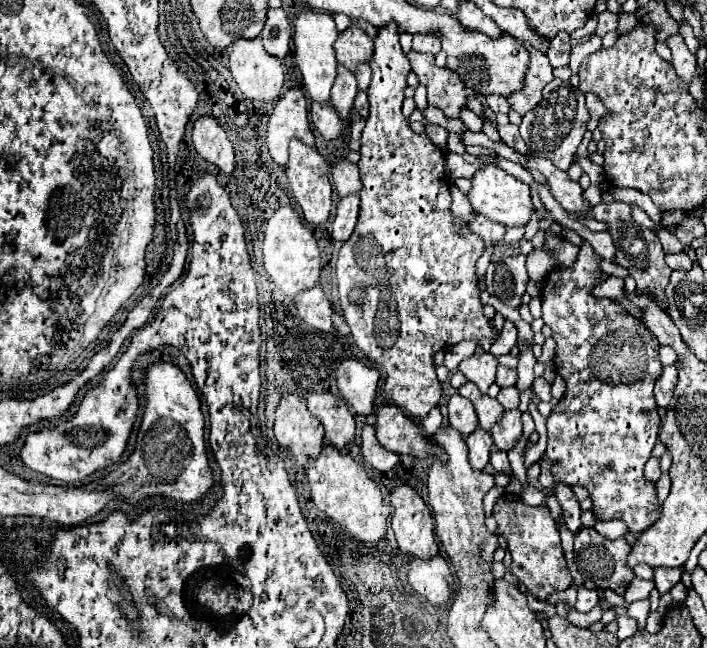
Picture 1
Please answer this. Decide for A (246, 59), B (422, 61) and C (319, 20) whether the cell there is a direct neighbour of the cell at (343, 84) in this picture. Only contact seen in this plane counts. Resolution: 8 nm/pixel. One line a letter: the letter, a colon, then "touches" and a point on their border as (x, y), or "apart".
A: apart
B: apart
C: touches (333, 83)

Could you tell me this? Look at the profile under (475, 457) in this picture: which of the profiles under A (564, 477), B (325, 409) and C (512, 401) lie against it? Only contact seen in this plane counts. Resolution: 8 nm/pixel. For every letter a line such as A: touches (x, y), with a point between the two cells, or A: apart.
A: apart
B: apart
C: apart

